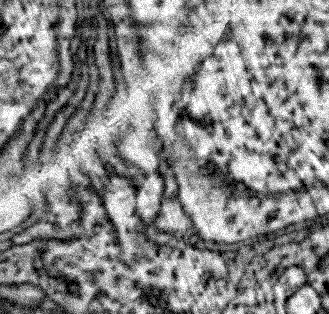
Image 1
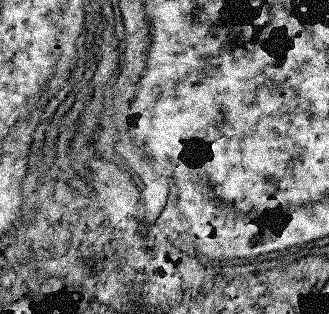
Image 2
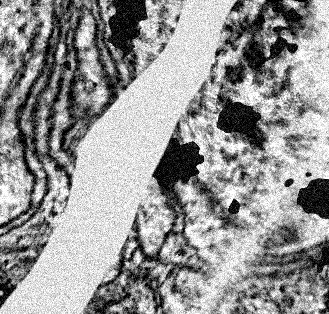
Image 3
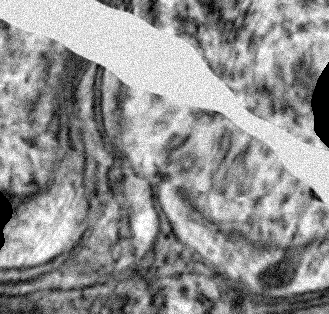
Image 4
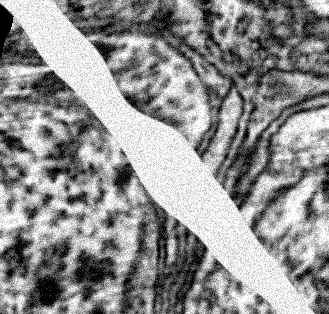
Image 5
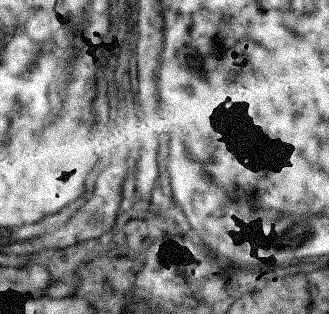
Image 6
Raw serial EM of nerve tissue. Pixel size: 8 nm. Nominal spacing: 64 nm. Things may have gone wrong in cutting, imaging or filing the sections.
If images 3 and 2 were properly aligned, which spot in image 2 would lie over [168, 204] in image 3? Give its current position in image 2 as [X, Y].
[137, 183]

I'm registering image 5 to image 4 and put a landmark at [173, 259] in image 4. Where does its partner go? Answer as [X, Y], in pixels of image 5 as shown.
[219, 62]

